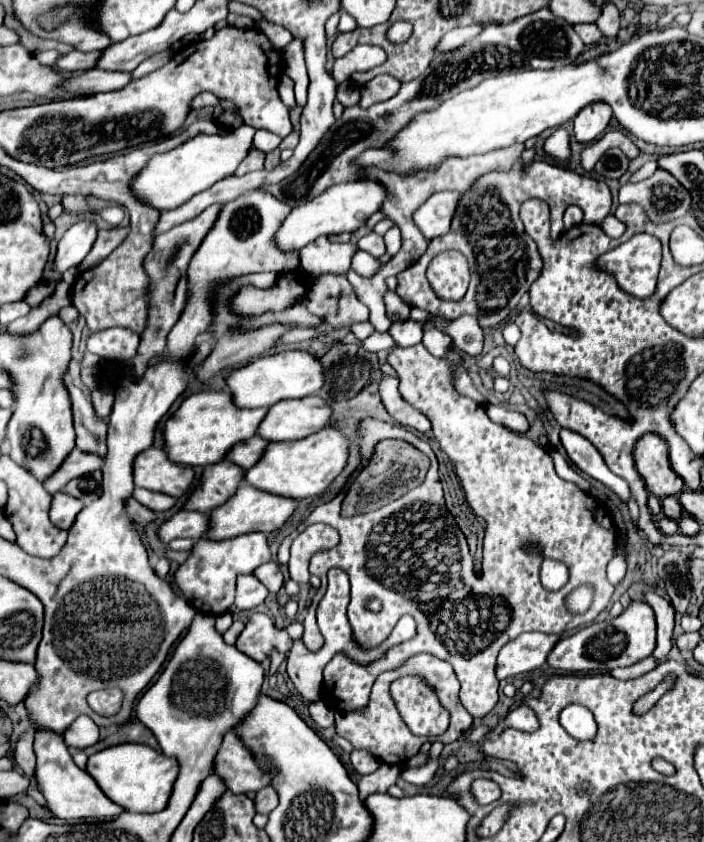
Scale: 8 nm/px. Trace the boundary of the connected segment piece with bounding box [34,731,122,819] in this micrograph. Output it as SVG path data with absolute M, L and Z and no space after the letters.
M38 731L34 741L34 753L36 753L36 785L40 793L46 799L46 807L52 811L52 815L60 819L86 819L86 817L116 817L122 813L122 807L114 805L96 785L96 781L82 769L78 769L68 753L68 747L64 745L64 739L56 733L48 731Z

